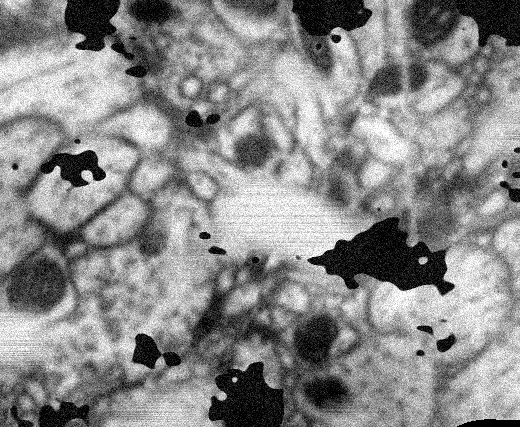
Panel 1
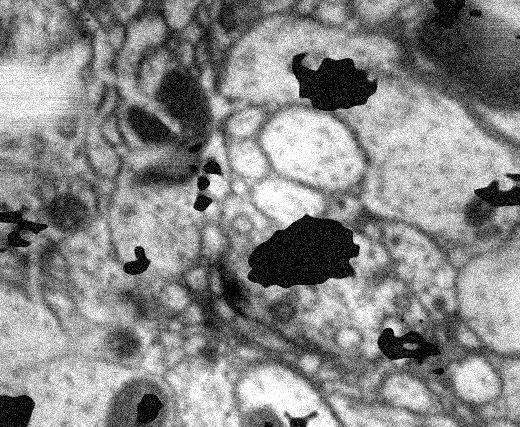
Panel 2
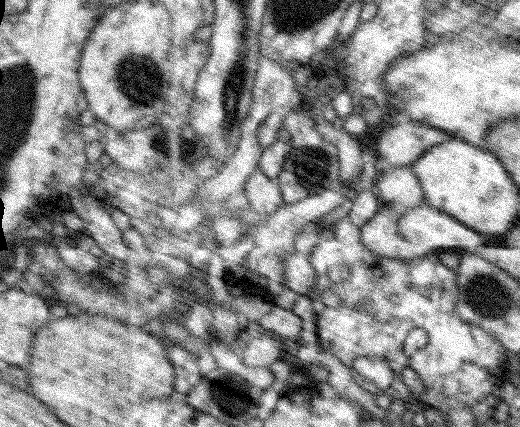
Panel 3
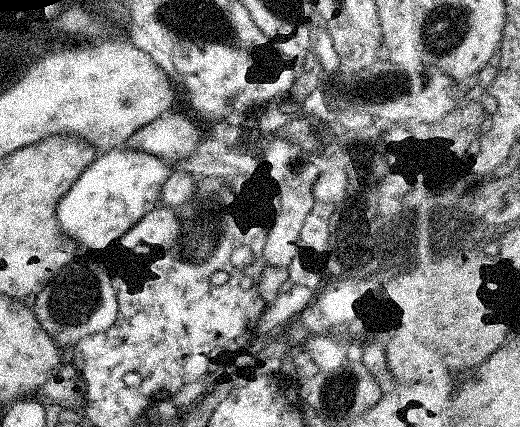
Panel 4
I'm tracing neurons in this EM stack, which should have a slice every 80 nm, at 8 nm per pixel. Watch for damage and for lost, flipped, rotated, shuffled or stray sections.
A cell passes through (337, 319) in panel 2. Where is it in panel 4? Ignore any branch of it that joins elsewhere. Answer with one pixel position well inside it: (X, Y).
(169, 317)

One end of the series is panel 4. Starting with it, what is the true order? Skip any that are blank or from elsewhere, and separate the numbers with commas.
4, 1, 3, 2

